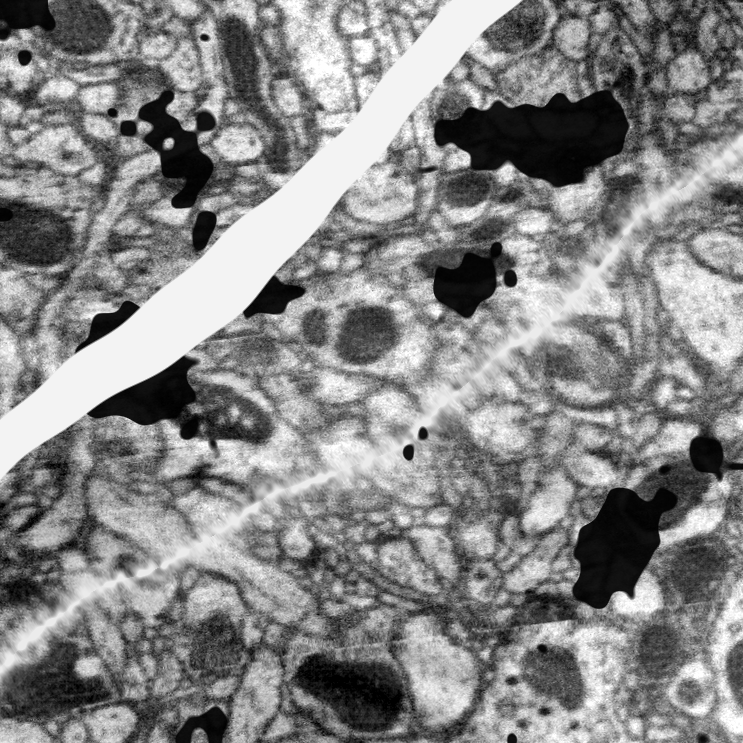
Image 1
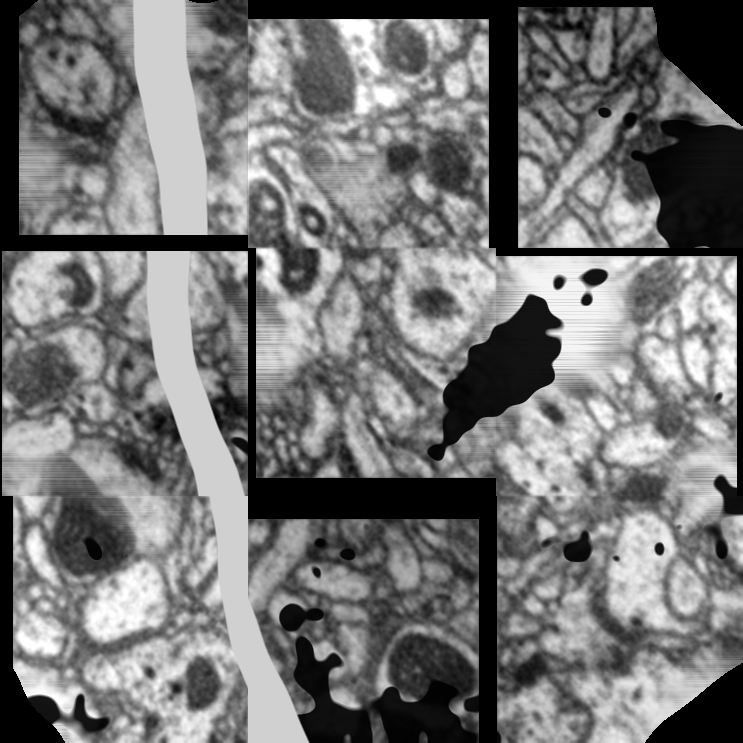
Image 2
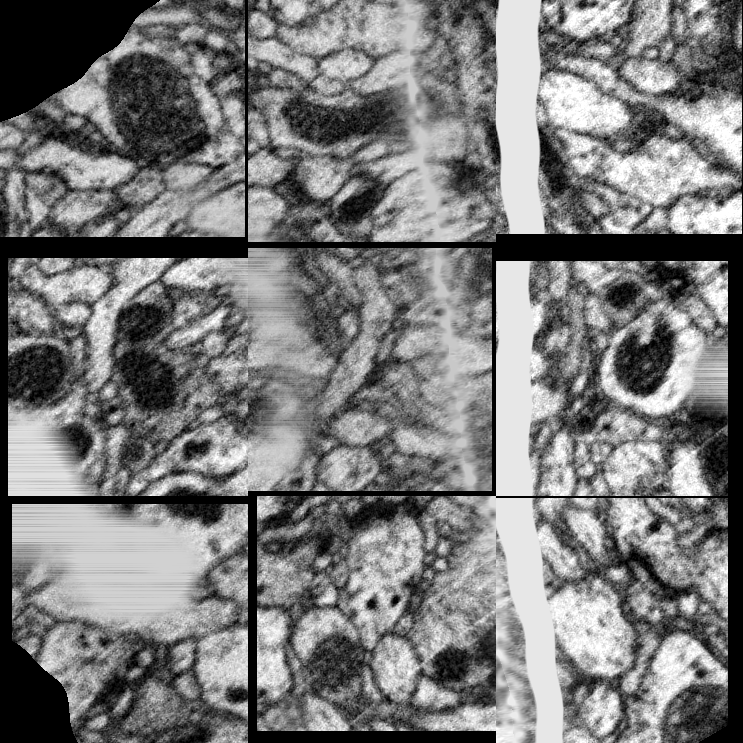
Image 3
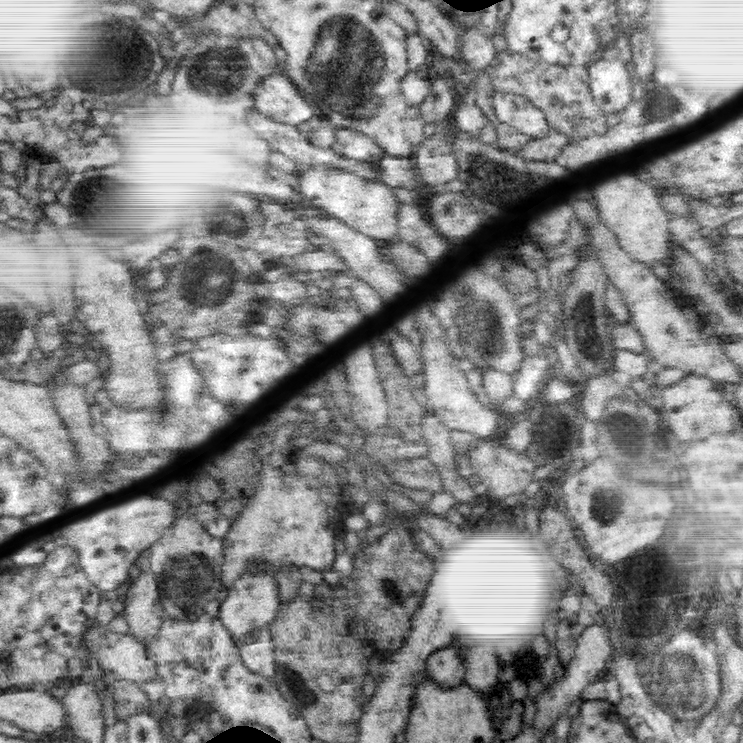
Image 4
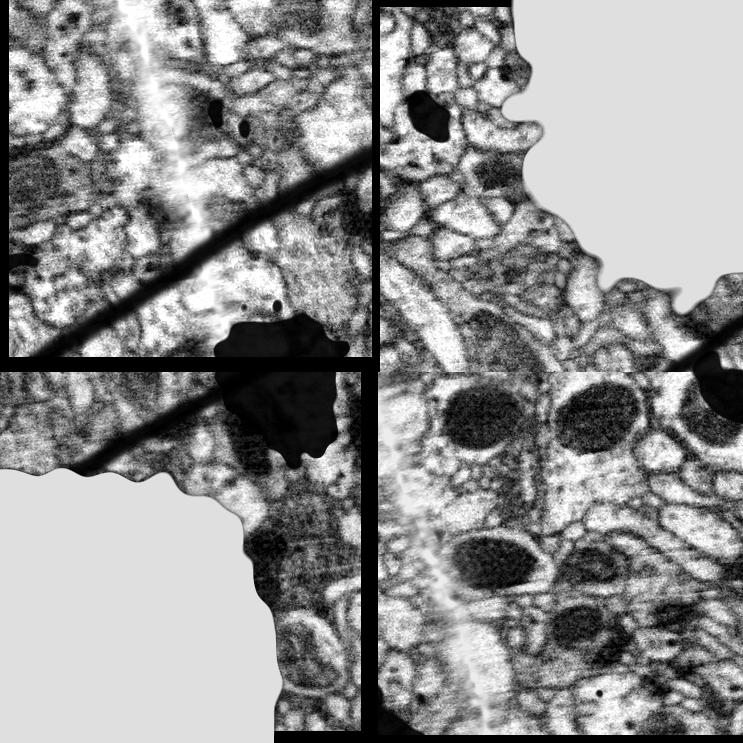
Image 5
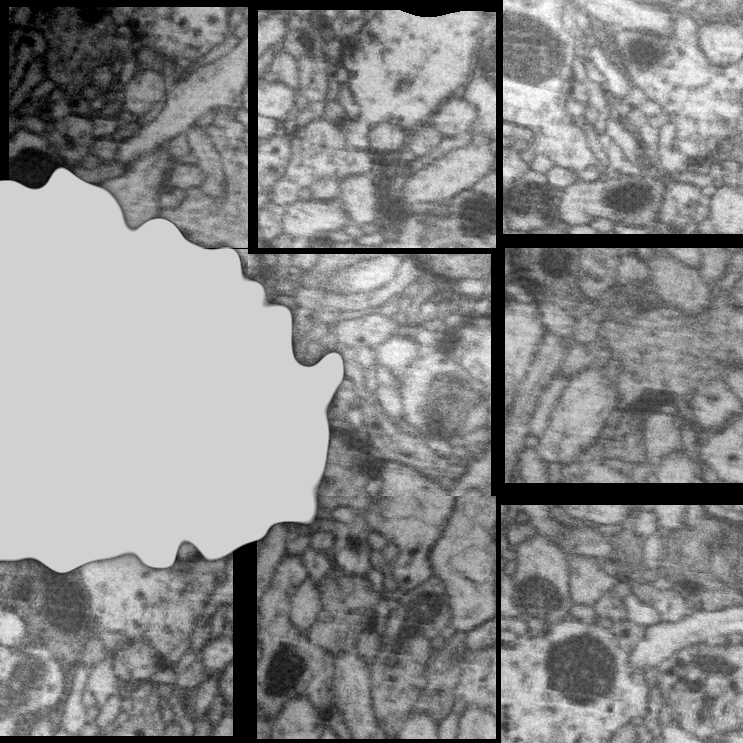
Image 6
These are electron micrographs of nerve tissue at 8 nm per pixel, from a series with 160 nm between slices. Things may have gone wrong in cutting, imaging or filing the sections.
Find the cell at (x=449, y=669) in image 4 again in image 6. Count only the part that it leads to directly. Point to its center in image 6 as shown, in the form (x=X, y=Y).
(x=296, y=733)

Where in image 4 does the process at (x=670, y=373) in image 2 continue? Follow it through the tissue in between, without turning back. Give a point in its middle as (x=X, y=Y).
(x=663, y=113)

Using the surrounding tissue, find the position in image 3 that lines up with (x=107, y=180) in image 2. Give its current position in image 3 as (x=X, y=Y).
(x=174, y=638)

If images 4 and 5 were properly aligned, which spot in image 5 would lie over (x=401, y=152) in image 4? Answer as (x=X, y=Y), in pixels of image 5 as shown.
(x=395, y=131)

